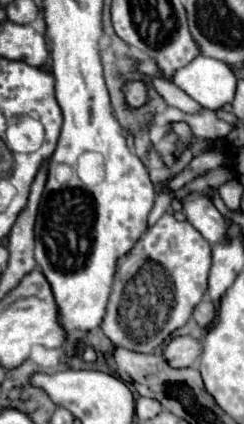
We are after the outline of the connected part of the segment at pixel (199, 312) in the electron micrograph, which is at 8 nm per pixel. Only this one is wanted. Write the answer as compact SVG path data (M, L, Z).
M209 299L201 301L201 303L193 309L193 319L195 319L201 327L209 327L211 321L213 321L213 317L215 317L215 305L213 305L213 301L209 301Z

